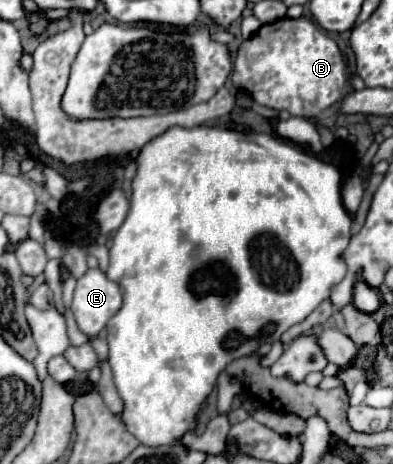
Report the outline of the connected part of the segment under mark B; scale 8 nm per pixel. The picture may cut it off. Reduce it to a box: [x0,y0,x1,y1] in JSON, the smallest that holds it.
[233,18,347,116]

